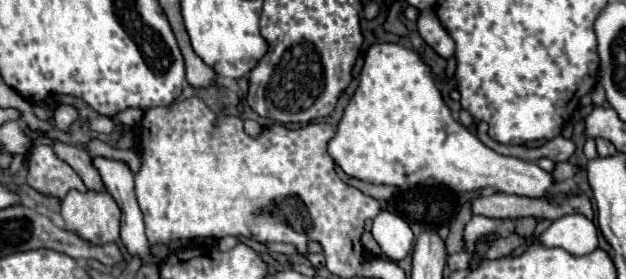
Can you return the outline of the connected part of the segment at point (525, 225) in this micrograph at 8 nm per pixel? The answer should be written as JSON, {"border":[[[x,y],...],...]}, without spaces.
{"border":[[[525,217],[525,219],[515,219],[515,231],[517,231],[519,235],[523,235],[523,237],[529,237],[529,235],[533,233],[535,225],[537,225],[537,221],[535,221],[533,217]]]}

